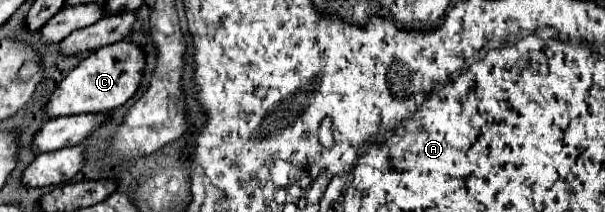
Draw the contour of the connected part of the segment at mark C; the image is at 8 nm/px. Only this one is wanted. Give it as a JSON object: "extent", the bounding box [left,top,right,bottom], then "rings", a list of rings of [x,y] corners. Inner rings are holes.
{"extent":[46,40,144,118],"rings":[[[122,40],[94,50],[58,84],[46,106],[46,116],[58,118],[84,112],[110,112],[126,104],[138,92],[144,64],[144,50],[130,40]]]}

